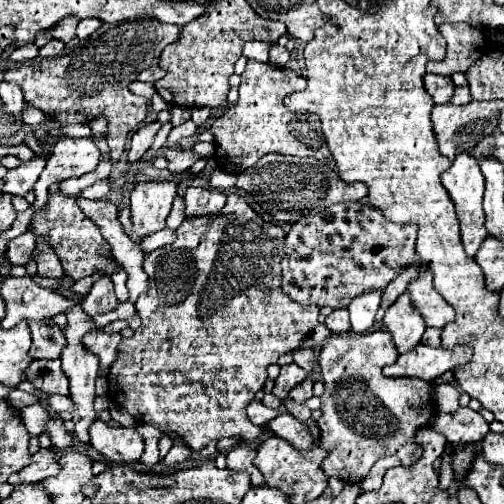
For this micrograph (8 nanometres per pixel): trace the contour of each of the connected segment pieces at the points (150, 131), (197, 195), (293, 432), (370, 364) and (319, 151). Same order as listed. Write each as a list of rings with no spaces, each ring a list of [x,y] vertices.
[[[155,121],[155,123],[143,125],[143,127],[131,137],[131,149],[129,149],[129,153],[127,153],[129,163],[137,163],[137,161],[145,155],[145,151],[151,147],[151,143],[153,143],[153,139],[155,139],[155,135],[157,135],[159,129],[161,129],[161,123]]]
[[[187,187],[183,199],[185,199],[185,217],[217,215],[227,203],[227,195],[211,187]]]
[[[283,411],[279,413],[275,419],[269,421],[269,429],[279,435],[281,439],[289,441],[295,449],[299,451],[309,451],[313,447],[313,439],[309,435],[307,425],[303,425],[301,421],[297,421],[291,413]]]
[[[371,331],[365,335],[331,335],[319,353],[319,367],[325,381],[325,393],[321,395],[321,417],[317,421],[321,429],[321,445],[327,451],[327,457],[321,465],[327,477],[335,475],[345,483],[359,483],[373,463],[385,455],[399,455],[403,465],[415,463],[421,457],[421,445],[415,441],[415,435],[421,427],[429,427],[437,415],[435,407],[435,383],[421,379],[391,379],[383,375],[383,367],[391,365],[397,359],[397,349],[393,337],[383,331]]]
[[[249,61],[243,75],[241,75],[241,85],[239,85],[239,101],[225,111],[223,117],[215,119],[211,125],[211,133],[215,135],[215,157],[219,161],[219,167],[227,173],[241,173],[249,167],[253,167],[263,155],[269,153],[281,153],[281,155],[297,155],[297,157],[317,157],[327,153],[327,141],[321,131],[321,123],[317,115],[301,115],[293,113],[283,105],[283,99],[299,89],[305,89],[305,79],[297,75],[291,69],[281,69],[269,63],[259,63],[259,61]]]

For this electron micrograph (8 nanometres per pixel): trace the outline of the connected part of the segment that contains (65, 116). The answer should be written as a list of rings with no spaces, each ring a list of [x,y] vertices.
[[[157,19],[103,25],[67,55],[25,61],[11,69],[7,65],[5,81],[17,83],[25,95],[25,101],[41,109],[61,127],[89,123],[97,117],[105,117],[109,125],[105,137],[111,147],[111,159],[119,161],[125,151],[127,135],[145,121],[149,105],[149,99],[137,97],[129,91],[129,83],[137,81],[143,69],[157,65],[163,47],[177,41],[177,37],[177,25],[167,25]]]

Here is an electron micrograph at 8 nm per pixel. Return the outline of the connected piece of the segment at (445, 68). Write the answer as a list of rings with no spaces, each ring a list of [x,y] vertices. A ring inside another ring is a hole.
[[[443,23],[439,31],[447,39],[447,55],[439,63],[427,63],[429,73],[465,73],[483,55],[483,49],[487,51],[483,31],[477,31],[469,23]]]

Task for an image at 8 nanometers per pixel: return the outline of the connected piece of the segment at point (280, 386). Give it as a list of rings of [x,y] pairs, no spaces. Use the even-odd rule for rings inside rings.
[[[295,363],[281,367],[279,377],[275,379],[273,395],[279,397],[281,401],[285,401],[287,395],[289,395],[289,391],[291,391],[293,387],[297,387],[297,383],[303,383],[305,377],[307,377],[307,371],[303,371],[303,369],[301,369],[299,365],[295,365]]]

